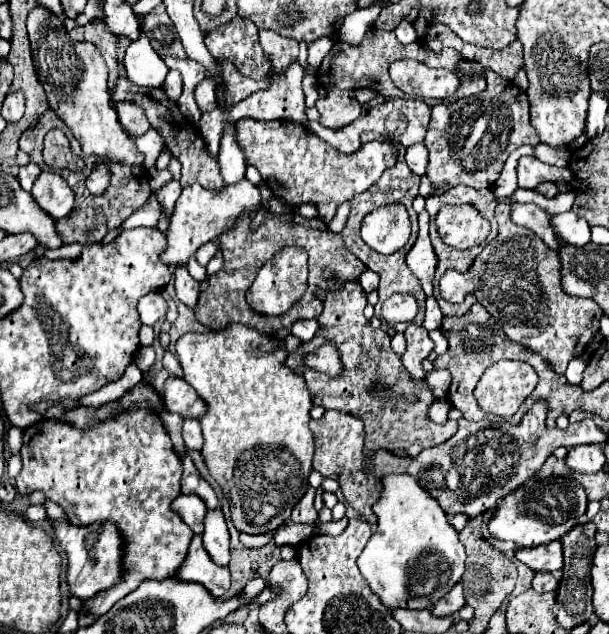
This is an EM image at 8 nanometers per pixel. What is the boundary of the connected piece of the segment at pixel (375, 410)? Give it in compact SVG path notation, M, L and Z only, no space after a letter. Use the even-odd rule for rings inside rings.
M350 281L350 285L338 293L322 293L322 301L324 329L316 339L304 342L296 353L290 353L286 361L288 367L300 369L300 375L306 377L314 405L344 411L362 419L366 429L366 449L370 453L376 449L406 449L410 457L416 457L428 447L446 443L458 431L458 421L448 421L444 425L430 421L428 409L436 401L432 391L424 387L424 381L414 381L410 377L400 361L400 355L392 351L390 337L382 329L370 327L370 321L364 317L364 307L368 301L360 283ZM326 341L336 343L340 353L344 367L340 377L328 377L316 369L308 371L308 367L302 365L302 357L316 351Z

